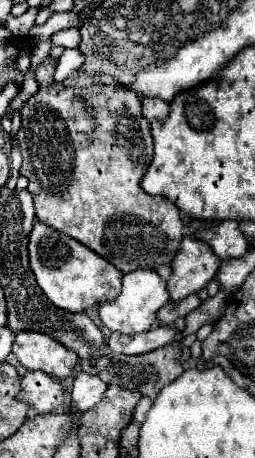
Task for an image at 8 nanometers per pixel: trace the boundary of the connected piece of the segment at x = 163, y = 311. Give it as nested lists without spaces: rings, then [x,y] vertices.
[[[192,294],[180,302],[168,302],[164,308],[160,308],[160,312],[156,312],[156,318],[164,326],[172,326],[176,318],[184,318],[188,312],[192,312],[198,306],[200,306],[200,298]]]

